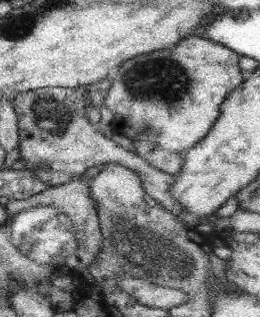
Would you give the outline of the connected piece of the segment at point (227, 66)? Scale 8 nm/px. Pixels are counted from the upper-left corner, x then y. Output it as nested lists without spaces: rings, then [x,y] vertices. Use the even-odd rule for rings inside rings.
[[[194,34],[178,40],[170,48],[151,50],[124,60],[111,78],[103,100],[113,115],[110,130],[116,136],[148,142],[183,155],[210,130],[226,94],[242,84],[238,58],[238,53]],[[166,60],[172,68],[160,66]]]

